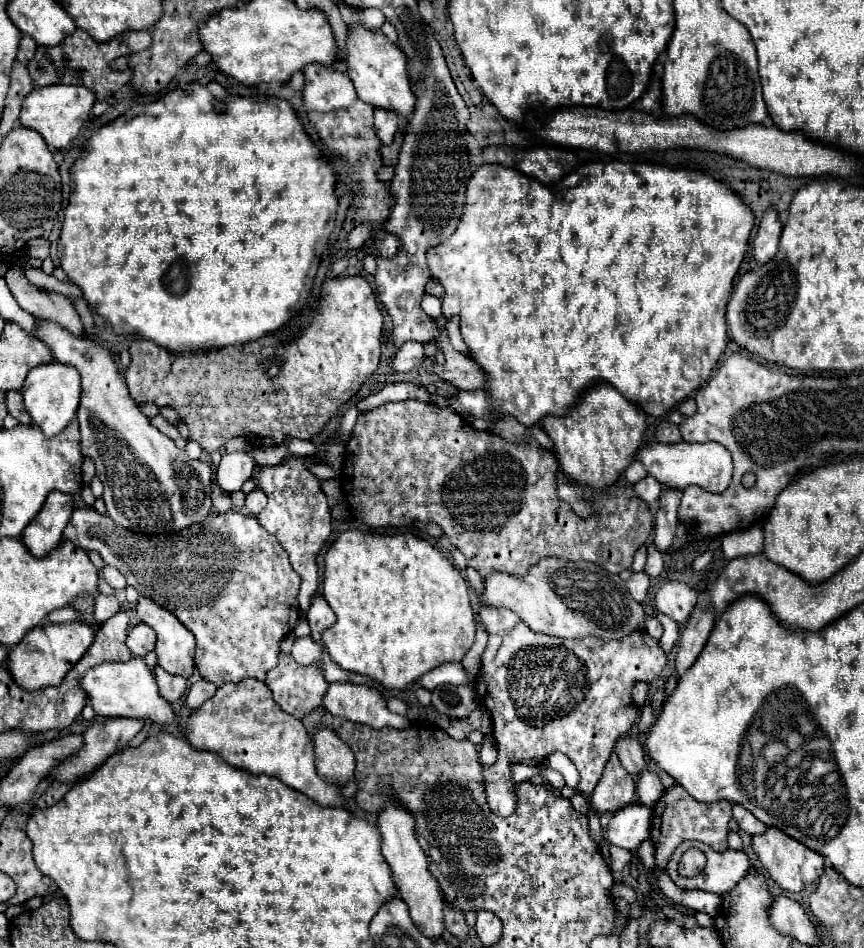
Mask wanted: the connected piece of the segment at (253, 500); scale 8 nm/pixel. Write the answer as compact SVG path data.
M253 490L253 492L247 494L247 500L245 500L247 512L251 512L251 514L257 516L265 508L265 504L267 504L267 496L265 496L263 490Z

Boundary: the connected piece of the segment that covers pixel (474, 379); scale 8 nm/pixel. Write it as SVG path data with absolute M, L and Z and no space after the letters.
M437 344L439 350L443 350L445 354L445 364L439 366L435 364L435 372L451 382L453 386L457 386L459 390L479 390L479 388L485 388L485 372L481 370L481 366L477 362L473 362L469 356L465 354L459 354L459 352L453 352L451 344Z

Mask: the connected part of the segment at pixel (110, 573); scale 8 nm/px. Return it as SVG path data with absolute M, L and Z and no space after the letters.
M103 566L101 568L101 576L107 580L109 586L113 586L115 590L123 590L127 584L125 584L125 576L117 570L117 568L111 568L111 566Z

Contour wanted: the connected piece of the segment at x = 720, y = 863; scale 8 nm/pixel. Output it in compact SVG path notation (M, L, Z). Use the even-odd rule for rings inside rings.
M683 842L669 866L667 866L667 874L671 876L671 880L679 886L679 888L697 888L697 890L705 890L705 892L715 892L719 896L727 894L731 888L735 888L751 870L751 860L749 856L743 852L743 850L725 850L725 852L715 852L711 850L707 844L703 842ZM689 848L699 848L705 852L707 856L707 864L705 864L705 870L693 878L687 878L687 876L681 876L677 872L677 864L683 856L685 850Z

